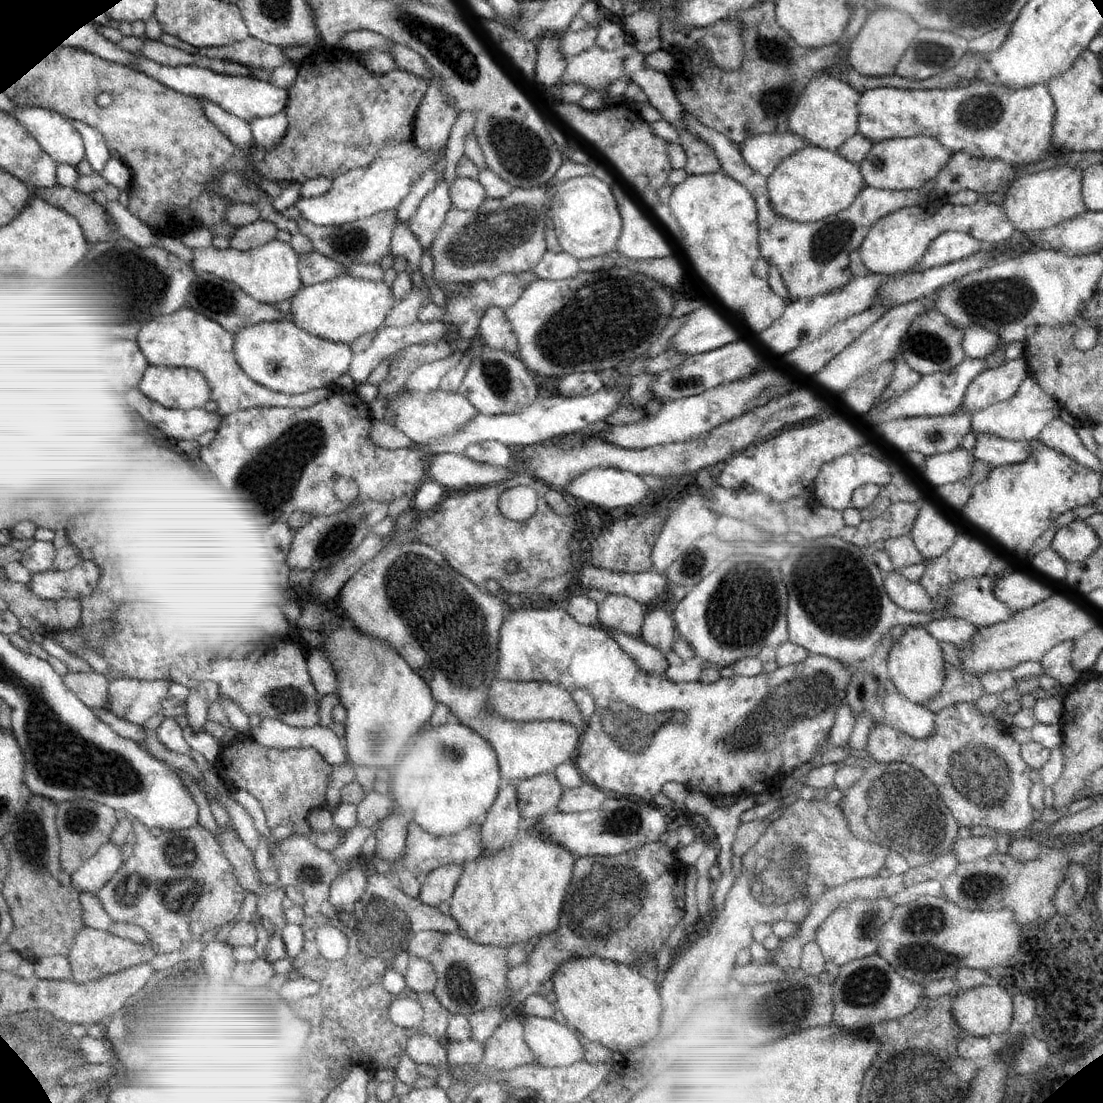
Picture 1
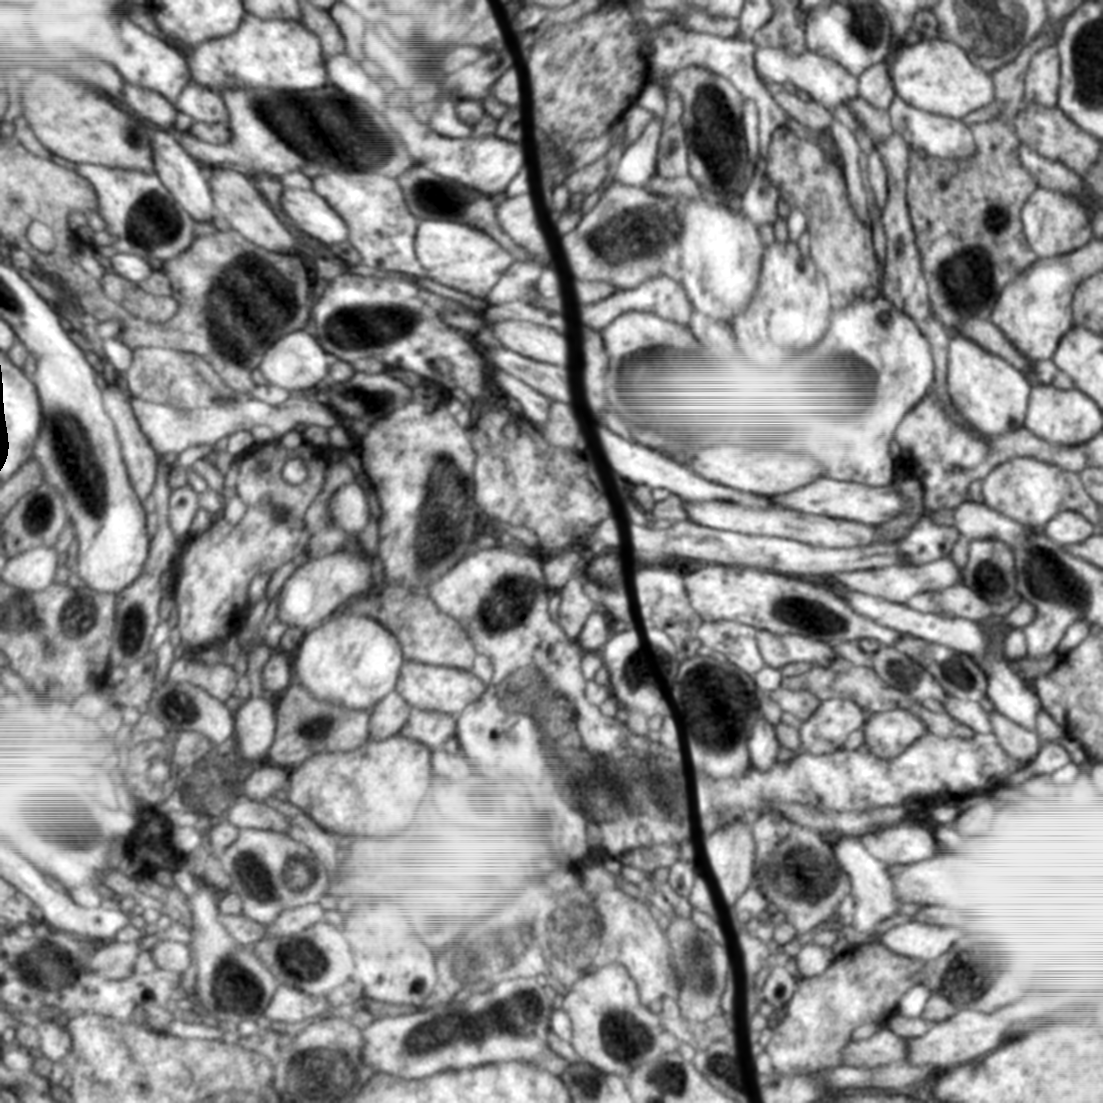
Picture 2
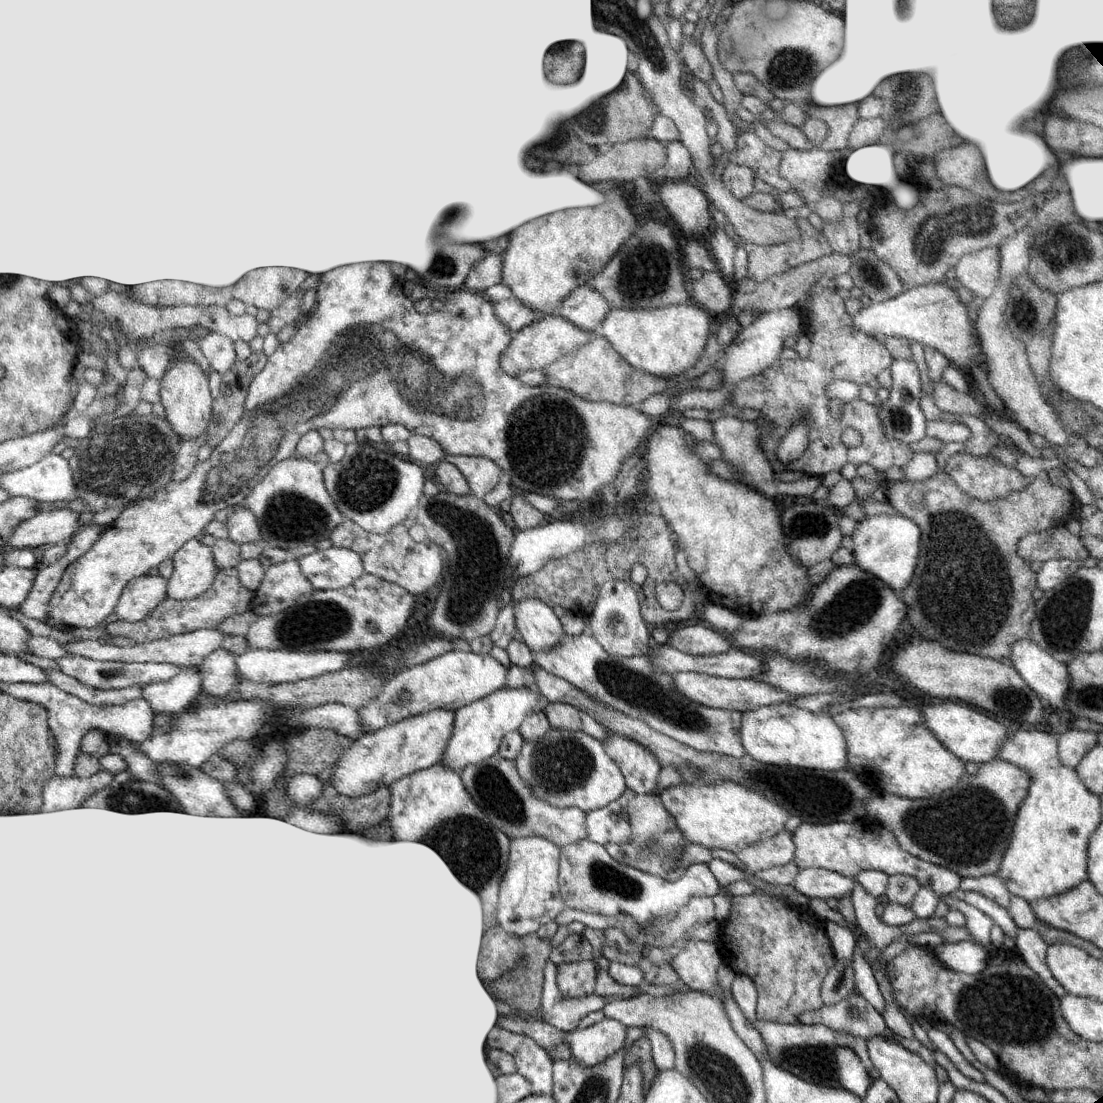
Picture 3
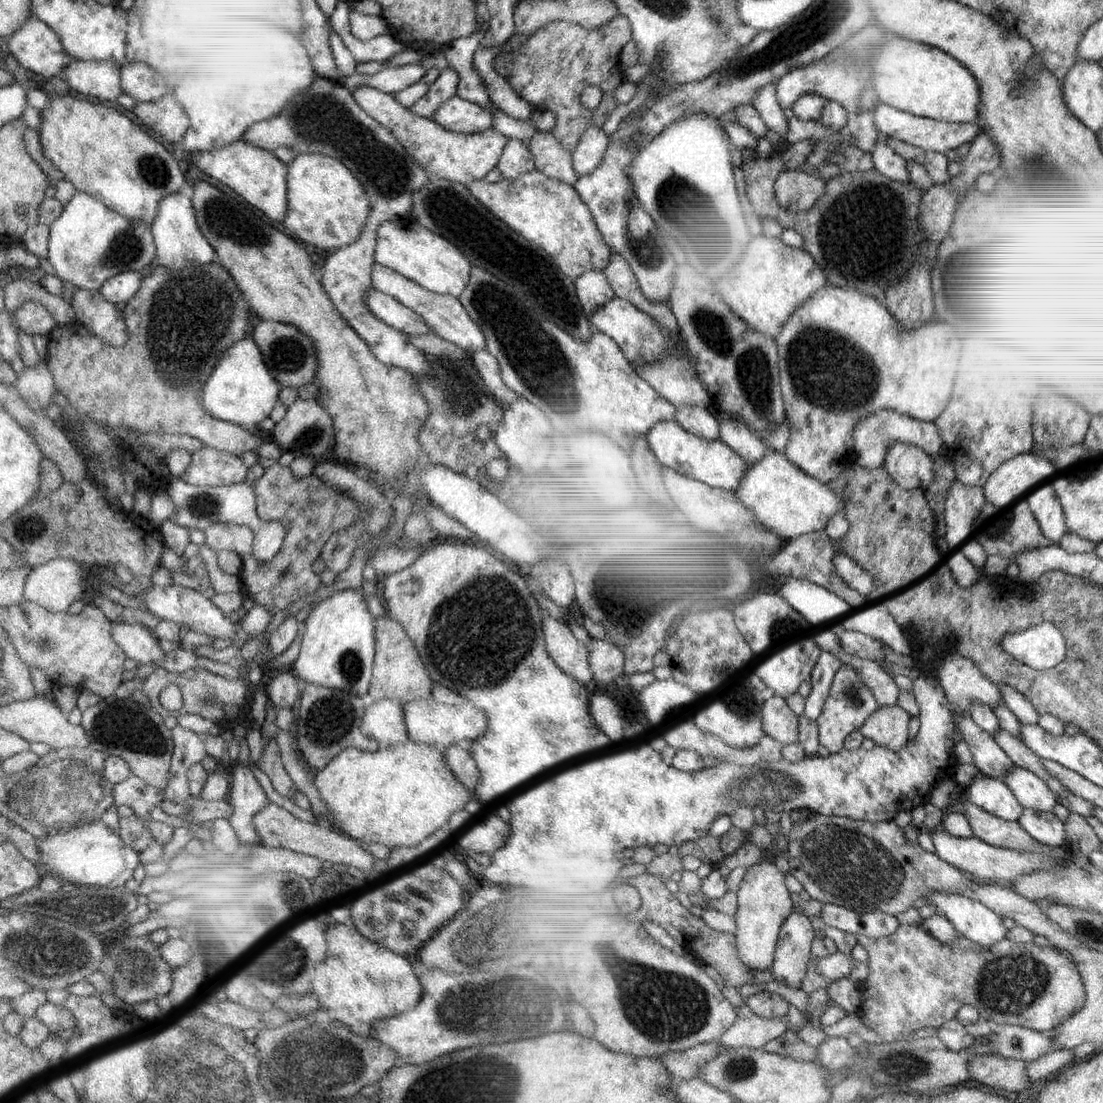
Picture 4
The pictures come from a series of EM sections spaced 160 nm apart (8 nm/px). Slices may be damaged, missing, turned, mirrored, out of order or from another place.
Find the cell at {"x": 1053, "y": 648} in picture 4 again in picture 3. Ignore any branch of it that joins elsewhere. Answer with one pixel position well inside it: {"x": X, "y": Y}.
{"x": 70, "y": 718}

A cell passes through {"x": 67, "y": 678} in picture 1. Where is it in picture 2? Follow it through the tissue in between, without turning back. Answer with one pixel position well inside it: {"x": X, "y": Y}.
{"x": 142, "y": 461}

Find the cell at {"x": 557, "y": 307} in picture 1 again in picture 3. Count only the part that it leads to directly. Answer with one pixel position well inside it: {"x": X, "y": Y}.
{"x": 581, "y": 770}

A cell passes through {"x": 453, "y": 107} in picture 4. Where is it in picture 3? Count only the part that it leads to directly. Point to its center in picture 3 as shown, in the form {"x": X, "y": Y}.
{"x": 812, "y": 884}

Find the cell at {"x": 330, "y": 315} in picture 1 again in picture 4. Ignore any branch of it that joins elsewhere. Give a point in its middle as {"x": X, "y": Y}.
{"x": 549, "y": 213}

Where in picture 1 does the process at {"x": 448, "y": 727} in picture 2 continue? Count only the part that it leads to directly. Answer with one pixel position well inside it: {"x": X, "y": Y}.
{"x": 540, "y": 795}

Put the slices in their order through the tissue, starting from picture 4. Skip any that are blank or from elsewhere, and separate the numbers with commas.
4, 3, 2, 1

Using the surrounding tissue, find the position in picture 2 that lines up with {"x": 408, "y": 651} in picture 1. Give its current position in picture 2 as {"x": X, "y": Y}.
{"x": 392, "y": 528}

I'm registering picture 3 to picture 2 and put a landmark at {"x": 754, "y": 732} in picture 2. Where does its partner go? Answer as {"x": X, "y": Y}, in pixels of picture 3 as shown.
{"x": 240, "y": 518}

